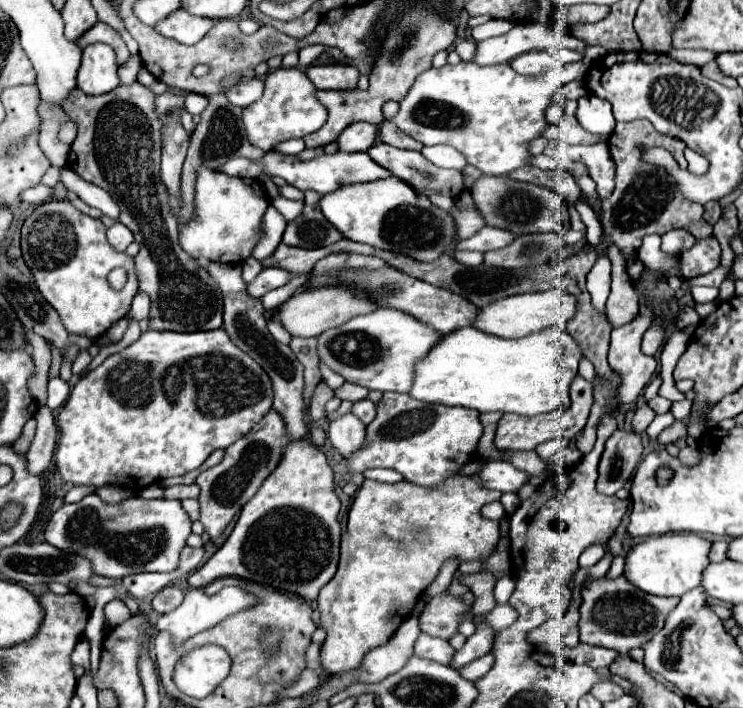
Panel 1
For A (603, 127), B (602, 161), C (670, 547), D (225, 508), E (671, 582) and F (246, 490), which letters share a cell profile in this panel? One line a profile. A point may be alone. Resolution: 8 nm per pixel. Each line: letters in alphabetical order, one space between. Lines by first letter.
A
B
C E
D F

